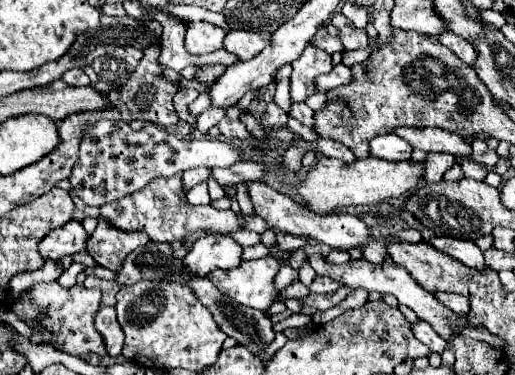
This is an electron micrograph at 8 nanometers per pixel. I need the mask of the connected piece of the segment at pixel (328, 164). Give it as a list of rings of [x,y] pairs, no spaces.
[[[319,156],[317,164],[307,172],[307,178],[297,186],[299,196],[315,214],[329,214],[335,206],[373,206],[385,200],[411,194],[423,180],[425,164],[421,162],[387,162],[379,158],[363,158],[351,164],[343,160]]]

